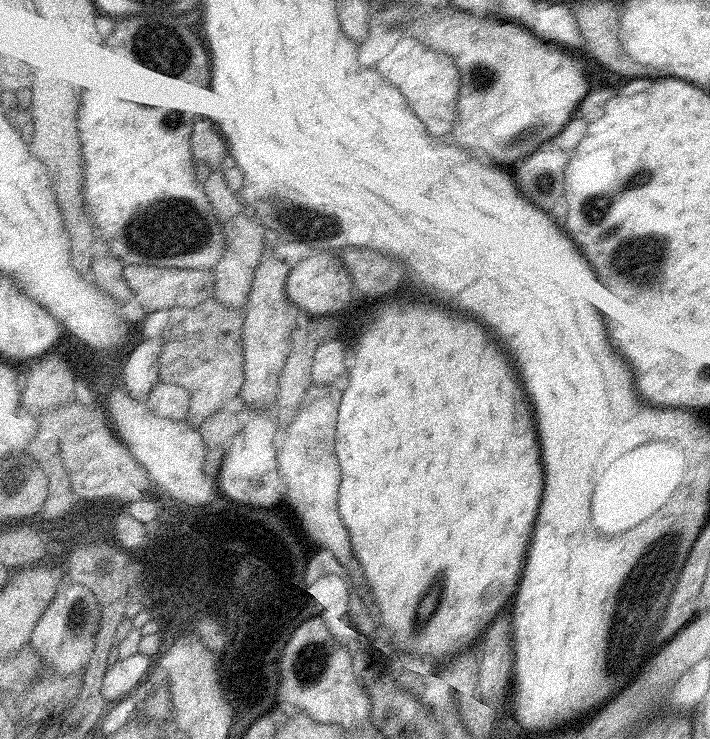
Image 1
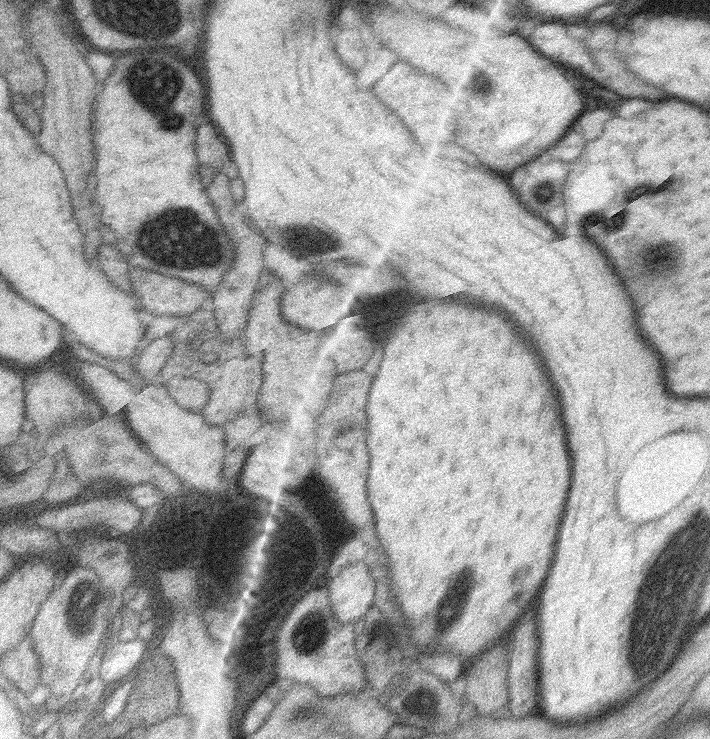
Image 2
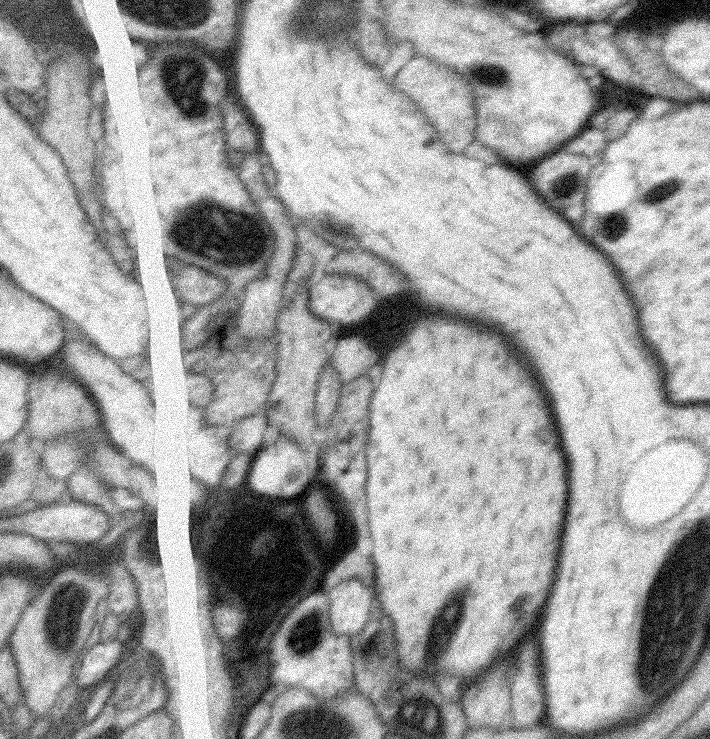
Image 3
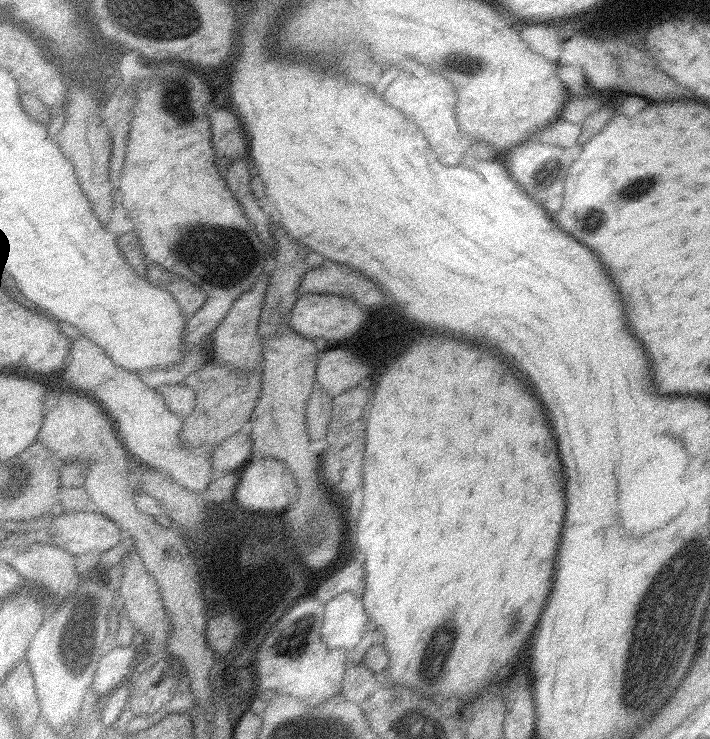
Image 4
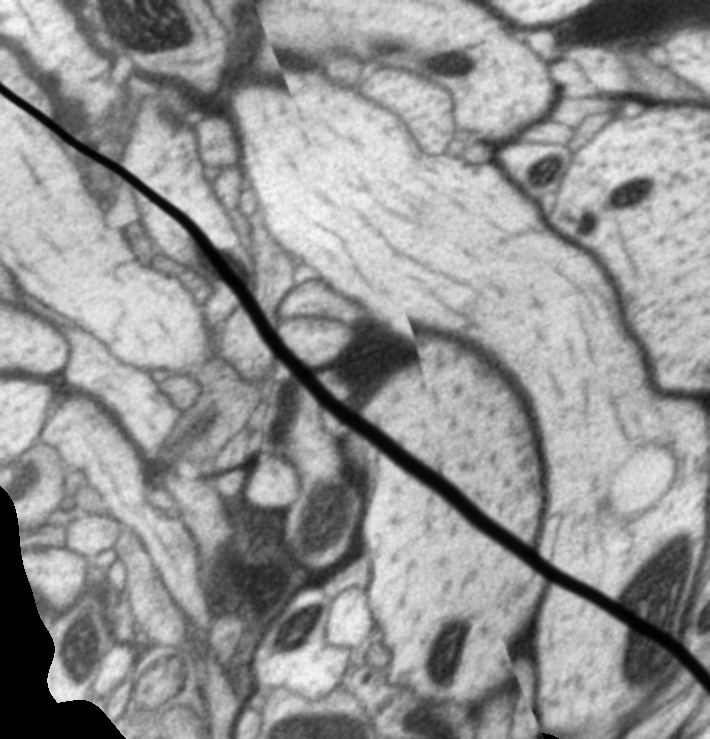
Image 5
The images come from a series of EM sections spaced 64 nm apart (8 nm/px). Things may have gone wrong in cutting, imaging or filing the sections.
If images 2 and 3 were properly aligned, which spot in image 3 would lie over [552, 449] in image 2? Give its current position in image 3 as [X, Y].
[548, 458]

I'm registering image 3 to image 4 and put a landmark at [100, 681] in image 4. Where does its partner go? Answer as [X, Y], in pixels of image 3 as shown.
[83, 675]

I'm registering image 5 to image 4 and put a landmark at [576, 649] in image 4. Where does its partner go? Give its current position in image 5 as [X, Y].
[578, 615]

